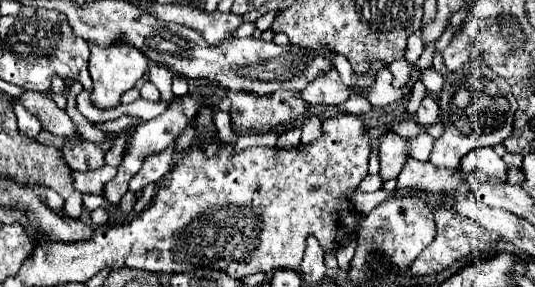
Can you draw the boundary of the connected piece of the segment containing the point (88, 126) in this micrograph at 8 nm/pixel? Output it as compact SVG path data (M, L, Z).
M76 82L70 87L66 112L77 125L78 131L83 138L94 143L100 143L106 139L107 133L90 123L75 107L75 99L82 90L83 86L80 82Z

